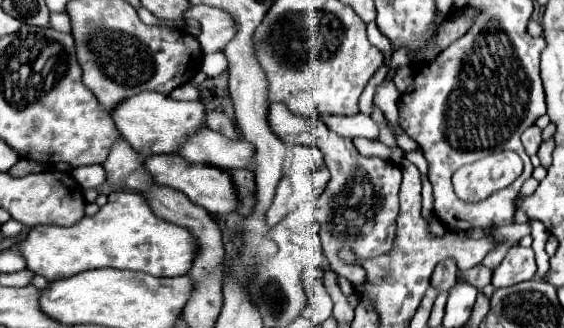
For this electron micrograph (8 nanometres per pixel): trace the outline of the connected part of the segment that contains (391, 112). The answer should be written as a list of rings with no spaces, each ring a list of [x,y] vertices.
[[[381,83],[377,87],[377,93],[375,93],[375,103],[381,107],[381,111],[385,113],[385,117],[393,123],[395,129],[401,129],[399,125],[399,109],[397,109],[397,99],[399,99],[399,93],[395,89],[393,83]]]

